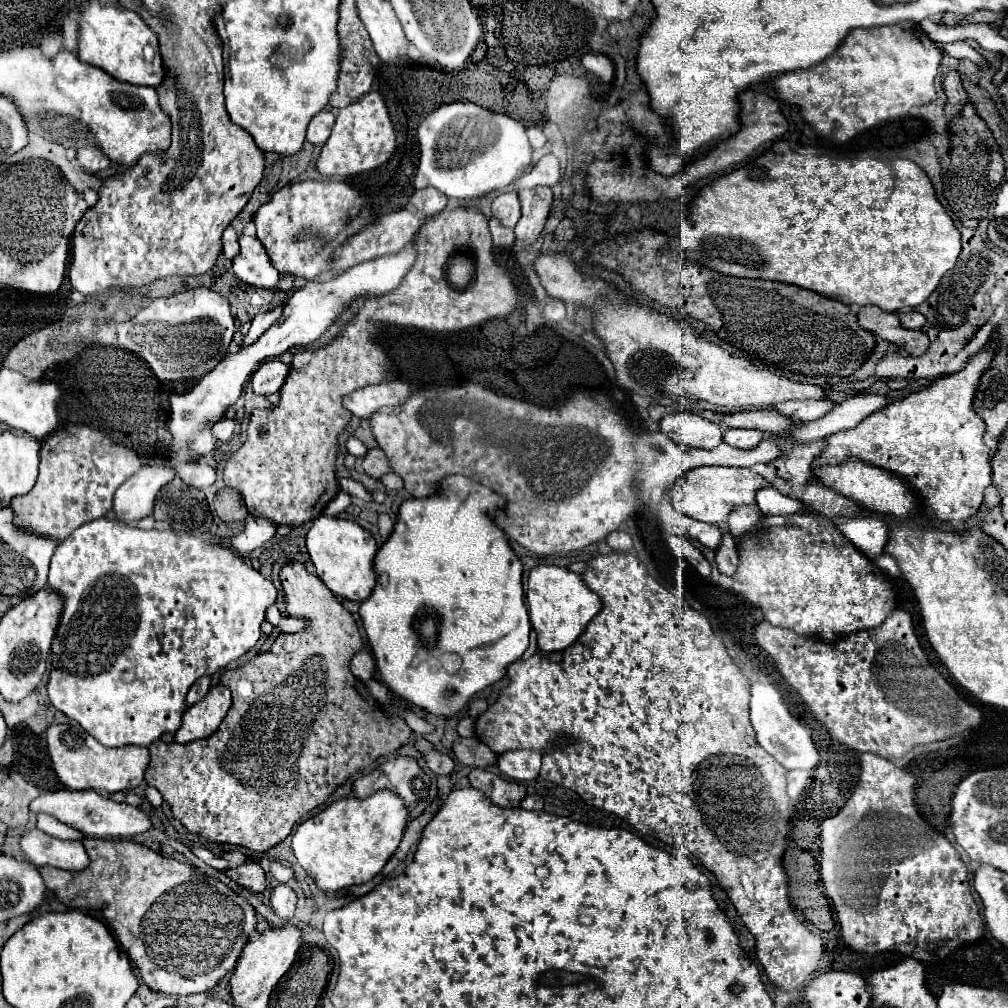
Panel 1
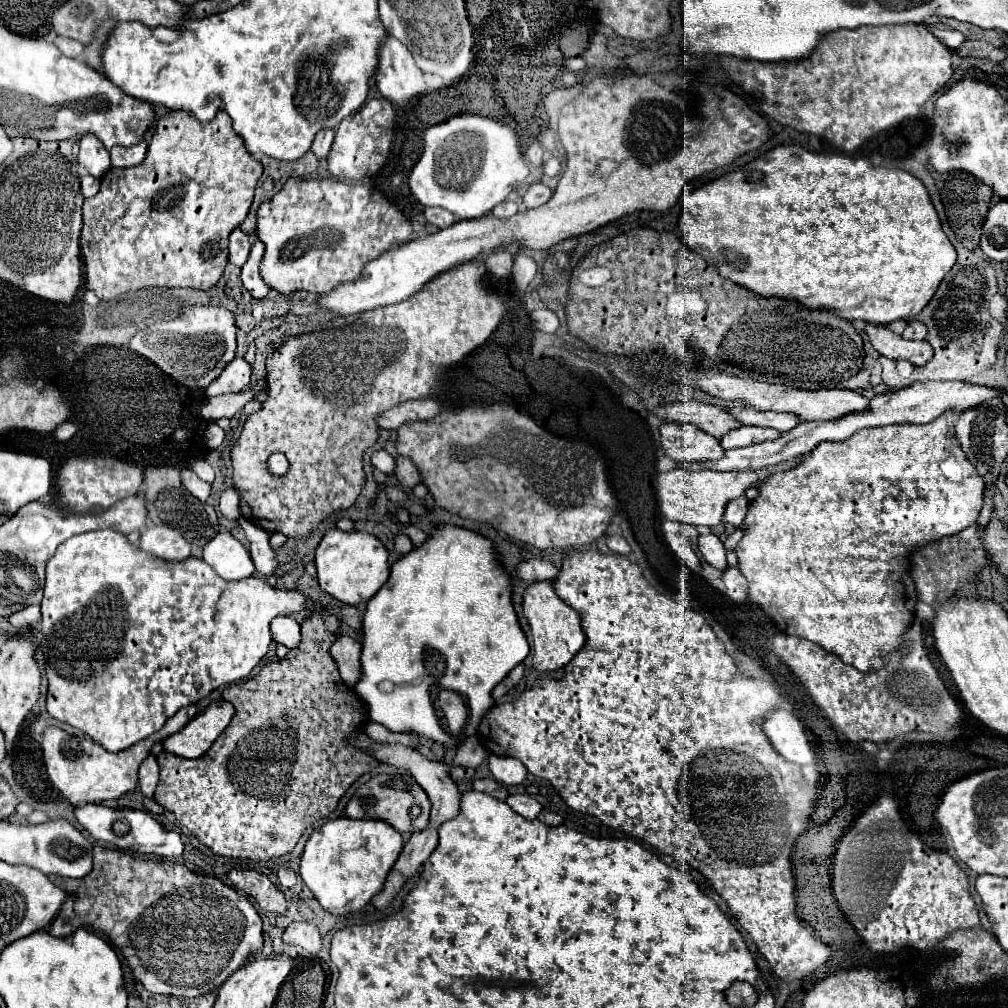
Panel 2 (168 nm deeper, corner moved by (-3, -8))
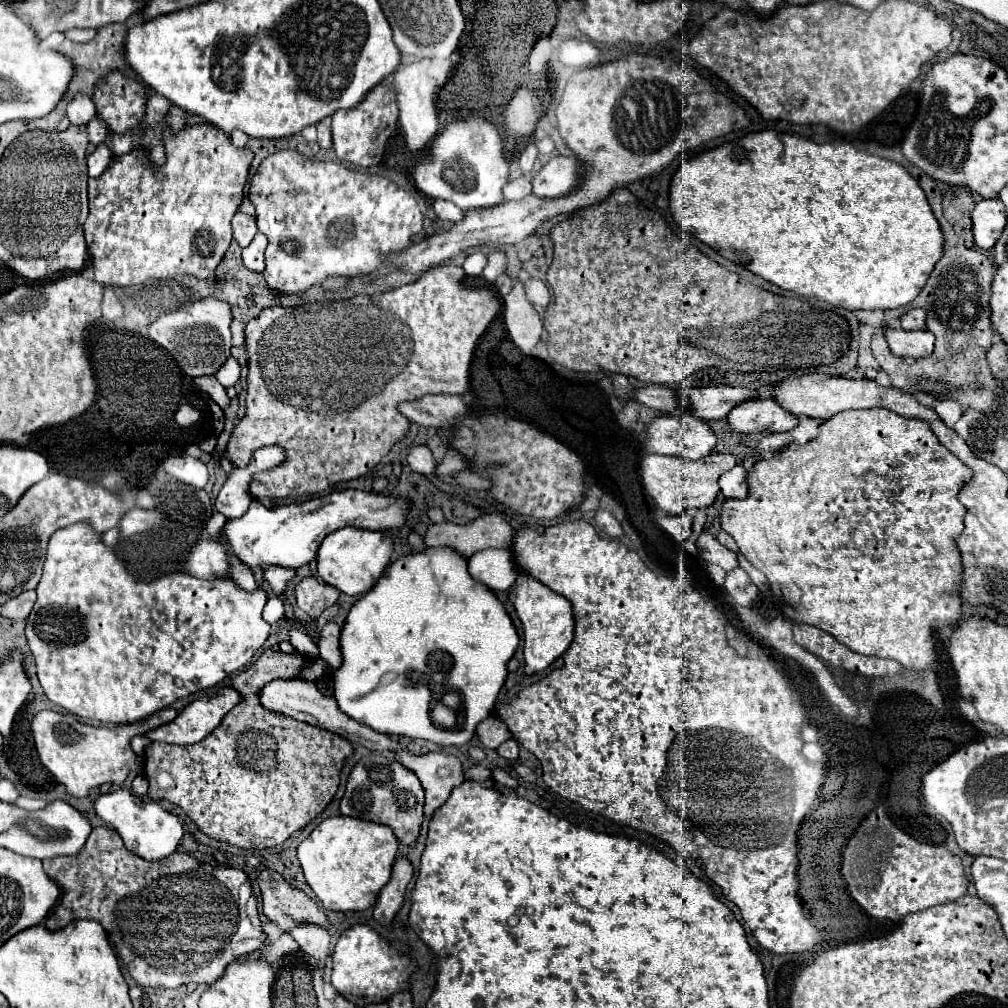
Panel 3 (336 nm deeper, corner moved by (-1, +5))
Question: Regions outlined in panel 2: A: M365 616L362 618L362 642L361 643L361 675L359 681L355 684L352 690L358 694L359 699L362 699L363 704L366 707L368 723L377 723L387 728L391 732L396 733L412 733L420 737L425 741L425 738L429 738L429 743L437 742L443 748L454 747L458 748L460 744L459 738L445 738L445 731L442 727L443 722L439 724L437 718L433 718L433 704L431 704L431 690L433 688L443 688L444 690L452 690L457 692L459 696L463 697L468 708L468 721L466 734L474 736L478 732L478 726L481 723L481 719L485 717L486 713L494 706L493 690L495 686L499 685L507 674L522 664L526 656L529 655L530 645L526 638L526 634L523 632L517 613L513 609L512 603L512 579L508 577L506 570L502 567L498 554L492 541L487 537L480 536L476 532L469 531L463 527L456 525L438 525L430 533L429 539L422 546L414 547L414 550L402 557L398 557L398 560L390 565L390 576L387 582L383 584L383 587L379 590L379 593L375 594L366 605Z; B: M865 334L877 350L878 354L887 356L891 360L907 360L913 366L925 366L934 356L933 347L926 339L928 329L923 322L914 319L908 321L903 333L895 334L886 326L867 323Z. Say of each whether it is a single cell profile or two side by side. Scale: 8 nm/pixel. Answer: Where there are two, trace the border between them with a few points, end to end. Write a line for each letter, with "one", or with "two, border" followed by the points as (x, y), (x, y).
A: one
B: two, border (900, 336), (915, 340), (925, 339)

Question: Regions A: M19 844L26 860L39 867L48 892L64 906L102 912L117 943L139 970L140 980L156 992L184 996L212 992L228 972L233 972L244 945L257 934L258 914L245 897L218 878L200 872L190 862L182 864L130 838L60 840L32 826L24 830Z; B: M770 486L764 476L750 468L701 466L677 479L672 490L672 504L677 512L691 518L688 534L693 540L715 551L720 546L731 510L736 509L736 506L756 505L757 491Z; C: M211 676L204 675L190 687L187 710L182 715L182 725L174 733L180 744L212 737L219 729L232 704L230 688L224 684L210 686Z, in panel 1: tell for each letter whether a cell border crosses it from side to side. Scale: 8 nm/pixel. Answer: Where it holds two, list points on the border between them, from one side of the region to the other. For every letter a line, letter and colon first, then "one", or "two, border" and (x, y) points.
A: two, border (83, 841), (88, 856), (88, 864), (83, 869), (72, 871), (47, 864), (39, 867)
B: two, border (691, 519), (713, 523), (722, 529)
C: two, border (210, 686), (197, 702), (187, 707)

